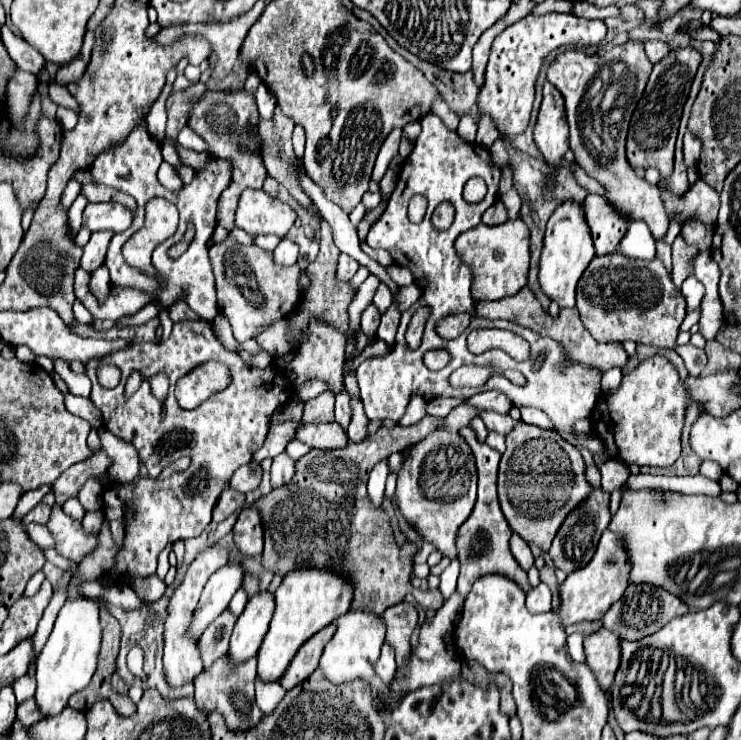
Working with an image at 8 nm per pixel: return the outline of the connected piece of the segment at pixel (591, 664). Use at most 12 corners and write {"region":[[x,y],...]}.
{"region":[[609,629],[585,637],[585,663],[603,691],[619,667],[617,637]]}

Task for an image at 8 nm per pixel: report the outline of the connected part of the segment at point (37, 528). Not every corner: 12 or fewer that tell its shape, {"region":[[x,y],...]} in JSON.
{"region":[[41,523],[25,525],[29,539],[41,549],[53,547],[51,533]]}

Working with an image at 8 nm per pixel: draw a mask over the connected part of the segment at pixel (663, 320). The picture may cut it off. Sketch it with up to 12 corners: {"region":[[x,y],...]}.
{"region":[[593,257],[577,309],[597,341],[675,345],[685,299],[659,259]]}

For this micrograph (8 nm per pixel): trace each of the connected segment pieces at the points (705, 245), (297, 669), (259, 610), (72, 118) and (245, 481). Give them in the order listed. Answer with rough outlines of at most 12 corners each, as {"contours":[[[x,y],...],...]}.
{"contours":[[[699,219],[681,227],[687,245],[709,251],[713,231]],[[331,623],[315,633],[281,677],[285,689],[303,683],[319,663],[321,649],[335,635]],[[269,593],[253,595],[237,617],[229,657],[257,655],[273,613]],[[58,106],[56,118],[64,130],[72,130],[78,116]],[[243,465],[229,489],[249,493],[261,481],[261,467]]]}

